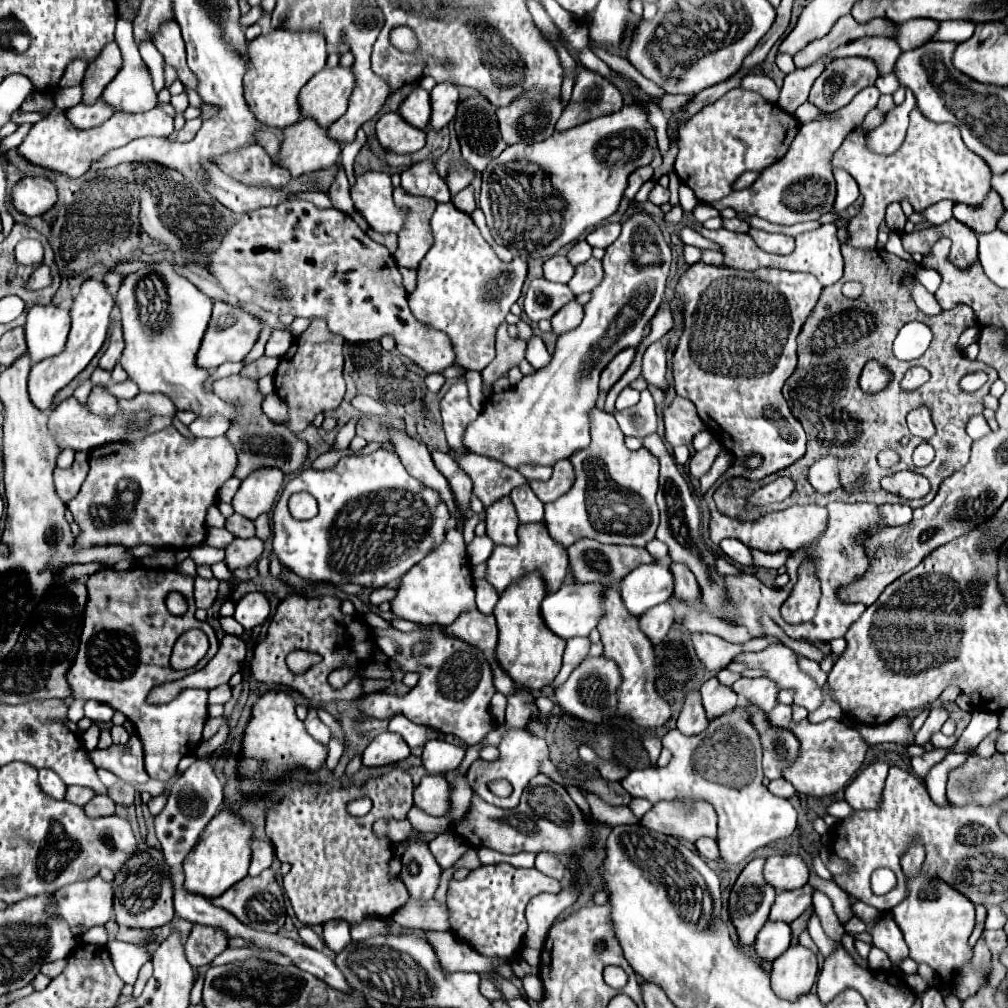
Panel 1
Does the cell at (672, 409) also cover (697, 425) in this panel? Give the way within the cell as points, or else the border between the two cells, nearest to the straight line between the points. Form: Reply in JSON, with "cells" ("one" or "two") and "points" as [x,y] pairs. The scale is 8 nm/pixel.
{"cells":"one","points":[[686,418]]}

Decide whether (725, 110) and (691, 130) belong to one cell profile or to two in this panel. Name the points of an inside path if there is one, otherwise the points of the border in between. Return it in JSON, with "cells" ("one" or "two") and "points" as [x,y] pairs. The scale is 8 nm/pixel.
{"cells":"one","points":[[715,113],[691,126]]}

